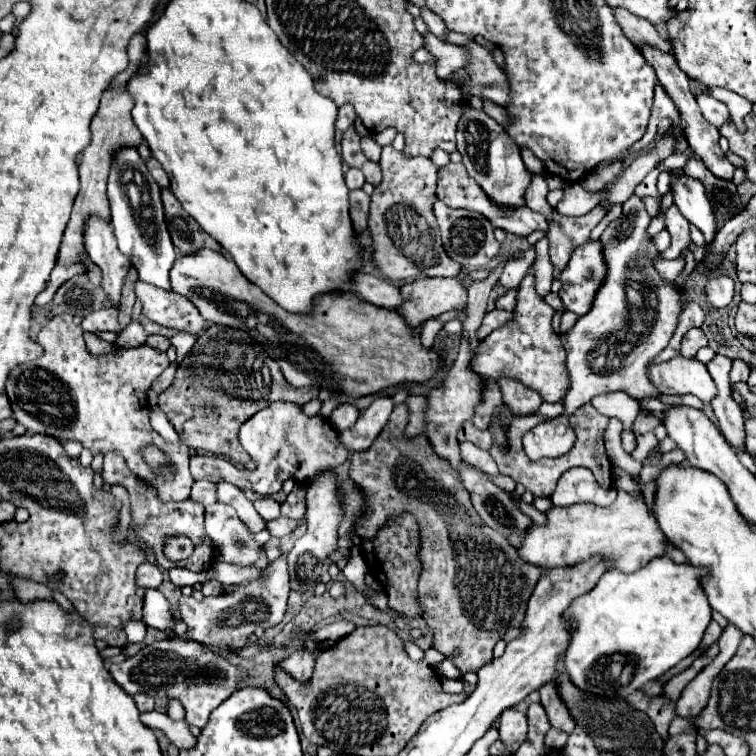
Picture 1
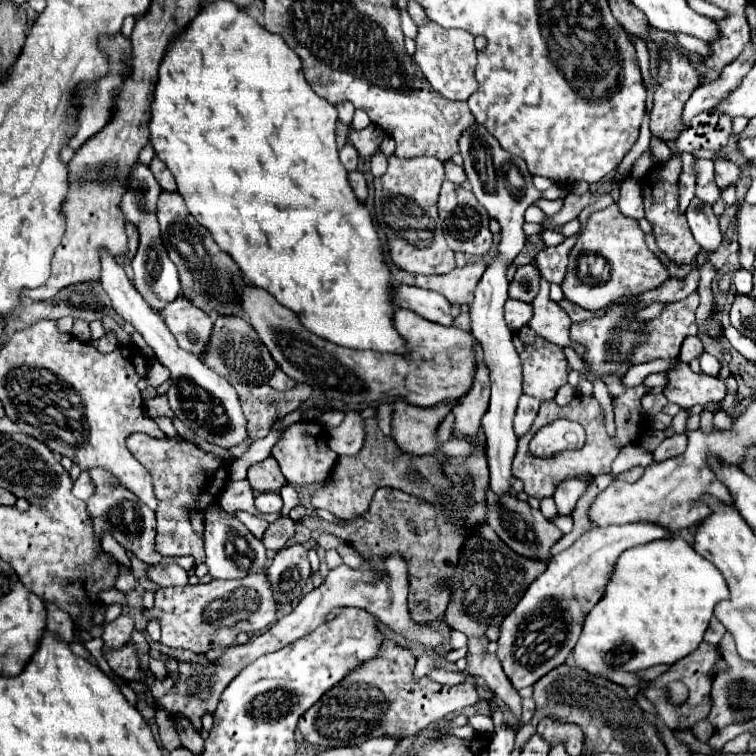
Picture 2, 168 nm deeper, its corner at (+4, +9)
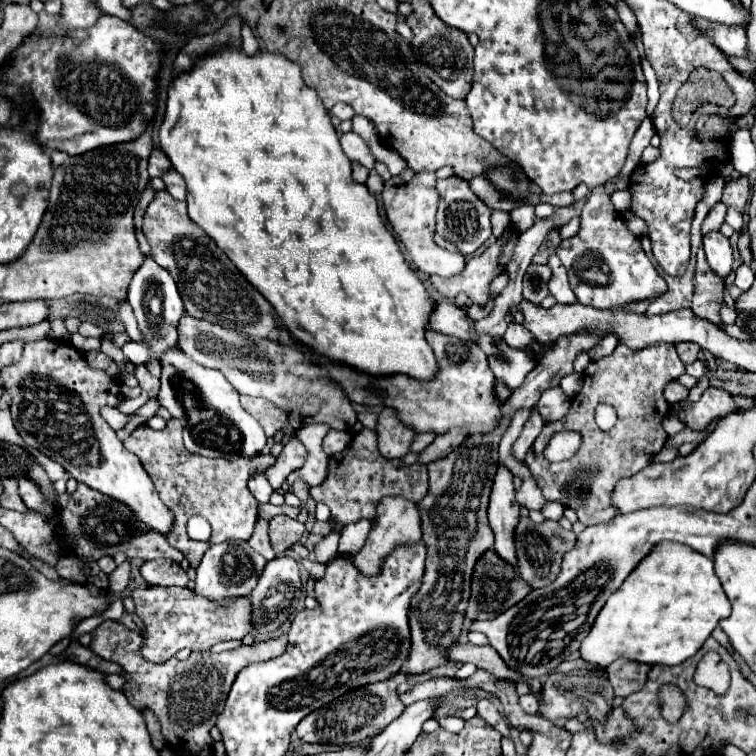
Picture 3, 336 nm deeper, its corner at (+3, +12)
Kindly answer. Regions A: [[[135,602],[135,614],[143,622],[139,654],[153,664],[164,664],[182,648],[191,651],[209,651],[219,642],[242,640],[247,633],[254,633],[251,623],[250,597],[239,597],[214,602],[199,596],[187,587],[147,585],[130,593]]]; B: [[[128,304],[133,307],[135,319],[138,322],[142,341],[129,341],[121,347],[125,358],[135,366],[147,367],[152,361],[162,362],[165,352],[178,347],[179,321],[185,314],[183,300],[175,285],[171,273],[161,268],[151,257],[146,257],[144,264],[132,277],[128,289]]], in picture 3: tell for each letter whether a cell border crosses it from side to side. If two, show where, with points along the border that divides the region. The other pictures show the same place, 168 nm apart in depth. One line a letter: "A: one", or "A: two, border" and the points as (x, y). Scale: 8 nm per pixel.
A: one
B: one

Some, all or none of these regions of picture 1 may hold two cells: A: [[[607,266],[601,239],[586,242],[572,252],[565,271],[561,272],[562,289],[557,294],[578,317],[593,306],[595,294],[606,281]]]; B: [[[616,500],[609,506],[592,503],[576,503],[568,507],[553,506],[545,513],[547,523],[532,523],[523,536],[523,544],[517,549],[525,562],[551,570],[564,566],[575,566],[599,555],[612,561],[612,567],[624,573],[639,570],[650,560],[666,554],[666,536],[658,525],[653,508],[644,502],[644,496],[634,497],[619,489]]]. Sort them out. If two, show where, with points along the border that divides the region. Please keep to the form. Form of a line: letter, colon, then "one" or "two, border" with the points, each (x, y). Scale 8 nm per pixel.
A: one
B: one

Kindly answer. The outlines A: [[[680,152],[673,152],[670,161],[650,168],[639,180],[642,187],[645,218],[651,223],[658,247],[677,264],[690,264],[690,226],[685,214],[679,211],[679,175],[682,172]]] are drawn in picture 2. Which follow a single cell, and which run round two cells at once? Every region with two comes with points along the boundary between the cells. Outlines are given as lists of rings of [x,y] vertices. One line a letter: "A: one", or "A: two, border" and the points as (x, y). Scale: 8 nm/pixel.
A: one

